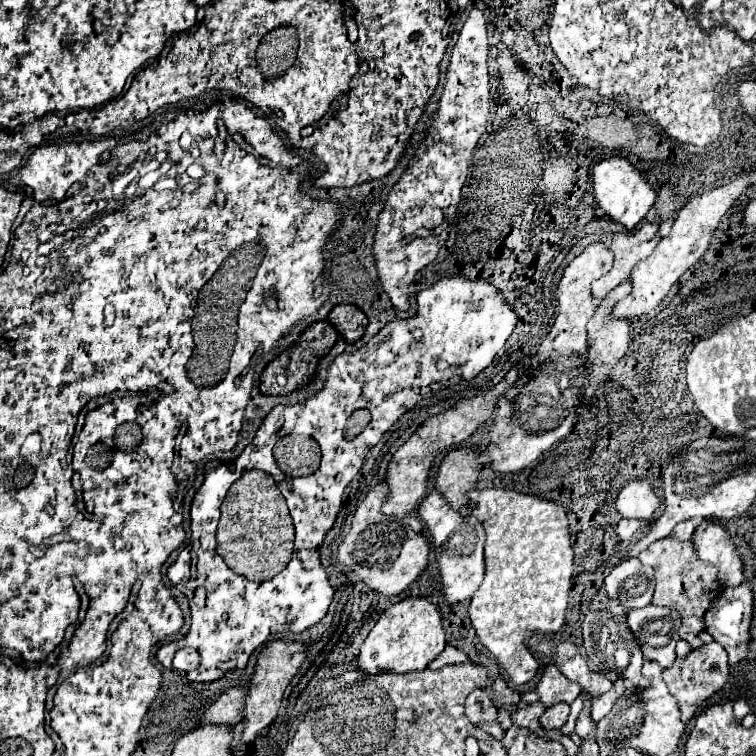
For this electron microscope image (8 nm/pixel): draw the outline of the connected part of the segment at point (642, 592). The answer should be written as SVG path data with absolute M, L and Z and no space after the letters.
M629 558L611 568L605 578L605 590L609 598L619 600L623 608L643 608L651 604L655 588L653 570L641 564L637 558Z

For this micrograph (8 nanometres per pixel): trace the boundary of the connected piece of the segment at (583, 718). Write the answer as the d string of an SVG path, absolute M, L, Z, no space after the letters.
M587 700L585 702L585 708L583 708L583 712L579 714L579 718L577 718L577 726L575 726L575 732L577 732L577 736L581 736L581 738L595 738L595 722L591 720L591 716L589 716L589 706L591 706L591 700Z

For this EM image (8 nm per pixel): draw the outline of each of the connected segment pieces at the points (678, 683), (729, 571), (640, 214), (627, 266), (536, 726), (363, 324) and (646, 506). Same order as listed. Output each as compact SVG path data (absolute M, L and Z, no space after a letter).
M711 642L705 644L705 648L693 650L687 658L677 658L675 664L671 668L663 670L663 680L669 688L669 692L679 700L679 708L681 708L681 716L685 722L691 722L697 708L711 698L715 692L719 692L729 678L729 664L727 664L727 652L723 650L721 644Z
M703 520L693 536L695 550L701 560L715 564L719 570L719 580L723 586L739 586L743 576L743 560L733 544L729 532L719 524L719 520Z
M621 156L607 158L593 168L593 190L595 190L595 202L599 204L599 208L611 220L625 224L627 230L633 230L645 218L645 214L649 212L649 208L657 198L657 192L649 186L649 182L643 178L639 168Z
M653 222L653 224L643 224L635 232L621 232L613 236L611 252L615 254L615 264L609 274L605 274L593 284L593 298L597 300L605 298L611 292L611 288L629 278L633 266L639 260L647 258L659 244L661 234L657 232L659 232L659 222Z
M535 702L535 704L529 704L529 706L525 706L525 708L517 708L517 710L511 714L511 720L513 720L513 724L517 724L517 726L531 728L533 732L539 732L539 734L547 736L547 730L541 728L541 724L539 724L539 718L541 718L541 714L543 714L545 710L547 710L545 704Z
M339 304L331 310L329 322L339 330L345 342L357 342L367 328L367 316L353 304Z
M647 480L629 482L617 498L617 512L623 518L639 518L649 520L653 512L659 508L661 500L653 492L653 486Z

